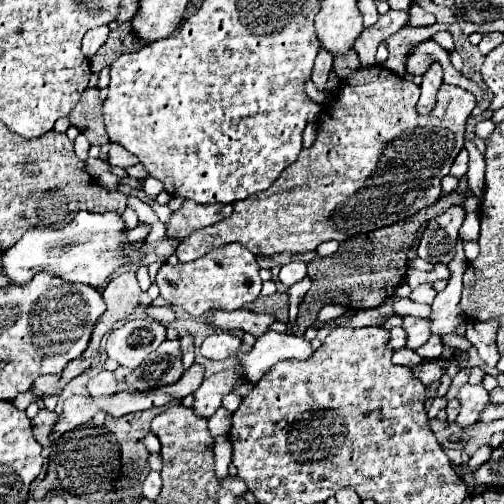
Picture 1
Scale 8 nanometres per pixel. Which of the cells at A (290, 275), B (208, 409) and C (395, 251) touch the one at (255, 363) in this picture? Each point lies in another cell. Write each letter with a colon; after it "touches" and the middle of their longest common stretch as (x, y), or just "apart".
A: apart
B: touches (240, 374)
C: touches (293, 333)

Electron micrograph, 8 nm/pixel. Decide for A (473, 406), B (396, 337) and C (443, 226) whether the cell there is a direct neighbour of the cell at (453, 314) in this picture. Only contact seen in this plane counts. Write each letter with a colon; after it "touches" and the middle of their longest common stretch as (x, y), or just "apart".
A: apart
B: apart
C: touches (454, 251)

